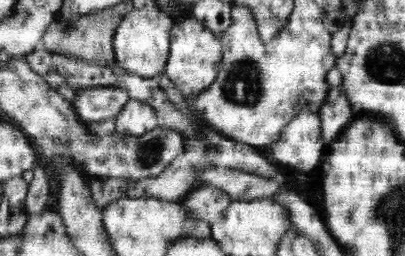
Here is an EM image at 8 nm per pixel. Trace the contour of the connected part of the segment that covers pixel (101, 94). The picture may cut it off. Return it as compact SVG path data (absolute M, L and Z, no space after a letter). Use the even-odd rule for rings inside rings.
M111 86L75 89L74 92L73 109L79 119L87 123L116 117L130 100L128 91Z

